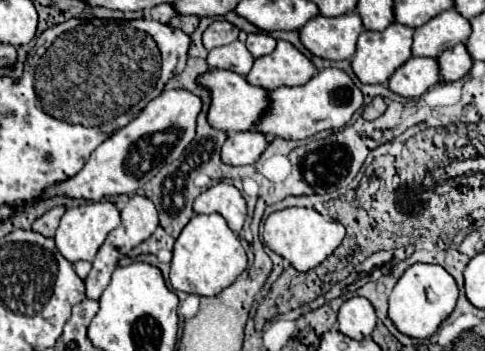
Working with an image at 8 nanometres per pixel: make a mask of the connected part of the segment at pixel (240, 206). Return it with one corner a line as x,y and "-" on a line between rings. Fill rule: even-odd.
218,182
206,192
202,192
194,200
196,214
212,214
218,212
224,216
234,234
240,234
242,224
246,220
246,200
240,190
228,182

